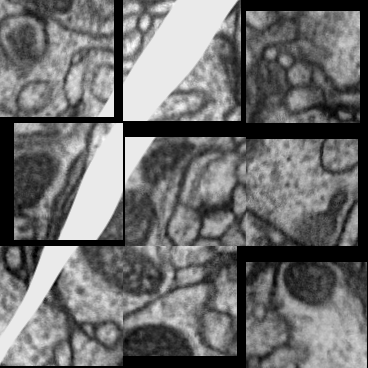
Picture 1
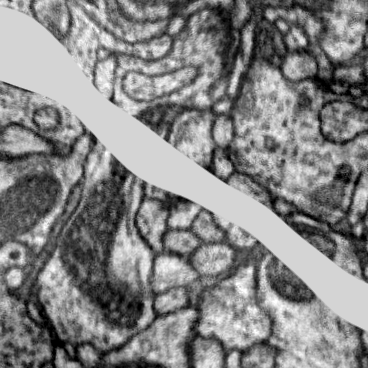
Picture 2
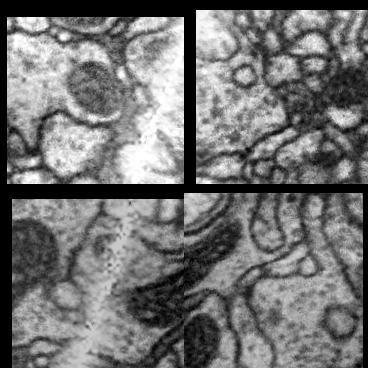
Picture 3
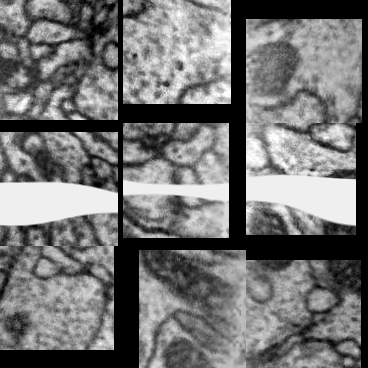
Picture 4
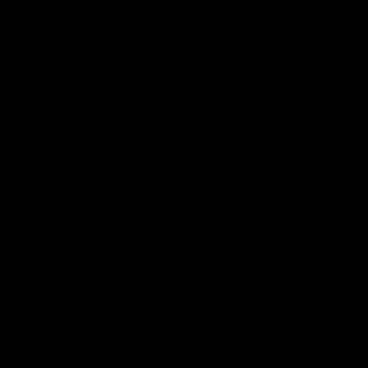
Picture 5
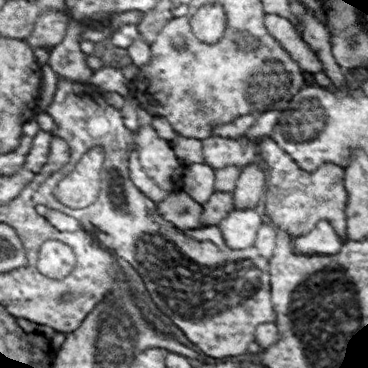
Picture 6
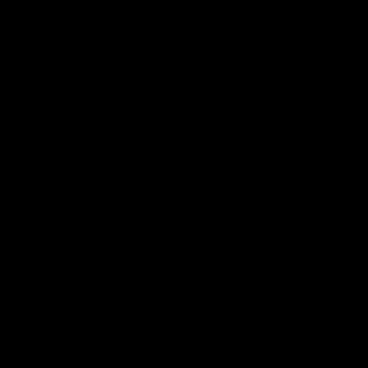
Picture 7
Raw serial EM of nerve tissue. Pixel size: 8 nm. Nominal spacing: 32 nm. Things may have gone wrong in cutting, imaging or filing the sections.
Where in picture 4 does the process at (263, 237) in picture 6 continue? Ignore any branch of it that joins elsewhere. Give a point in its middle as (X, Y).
(257, 157)

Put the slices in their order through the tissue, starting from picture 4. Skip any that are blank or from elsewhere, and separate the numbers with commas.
4, 3, 2, 1, 6

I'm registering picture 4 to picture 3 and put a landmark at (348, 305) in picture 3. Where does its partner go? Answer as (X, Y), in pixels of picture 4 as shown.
(9, 308)

